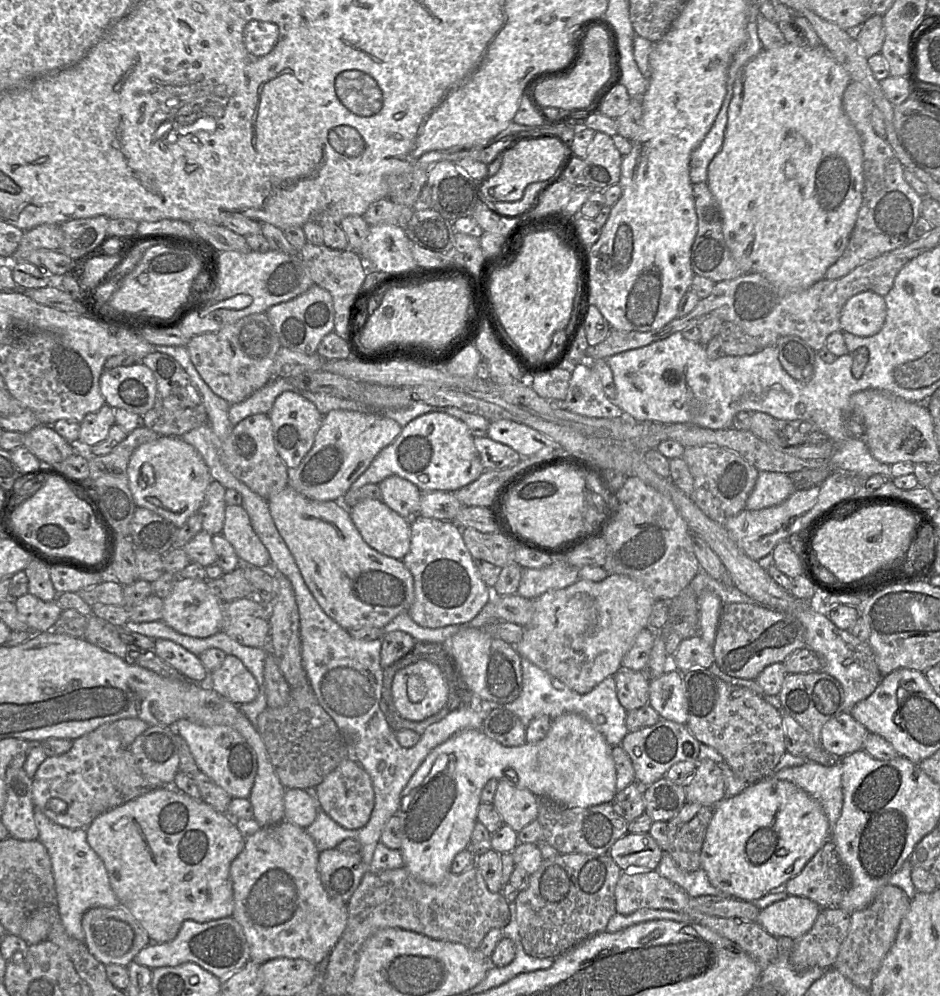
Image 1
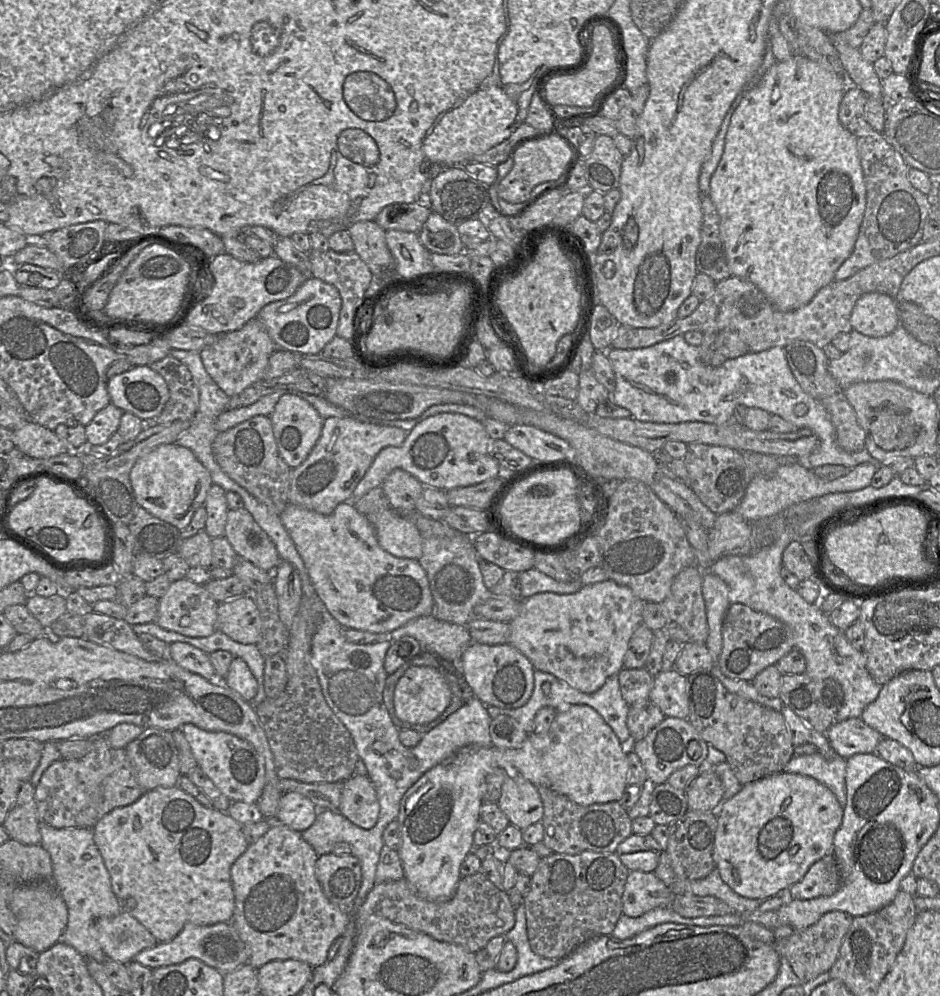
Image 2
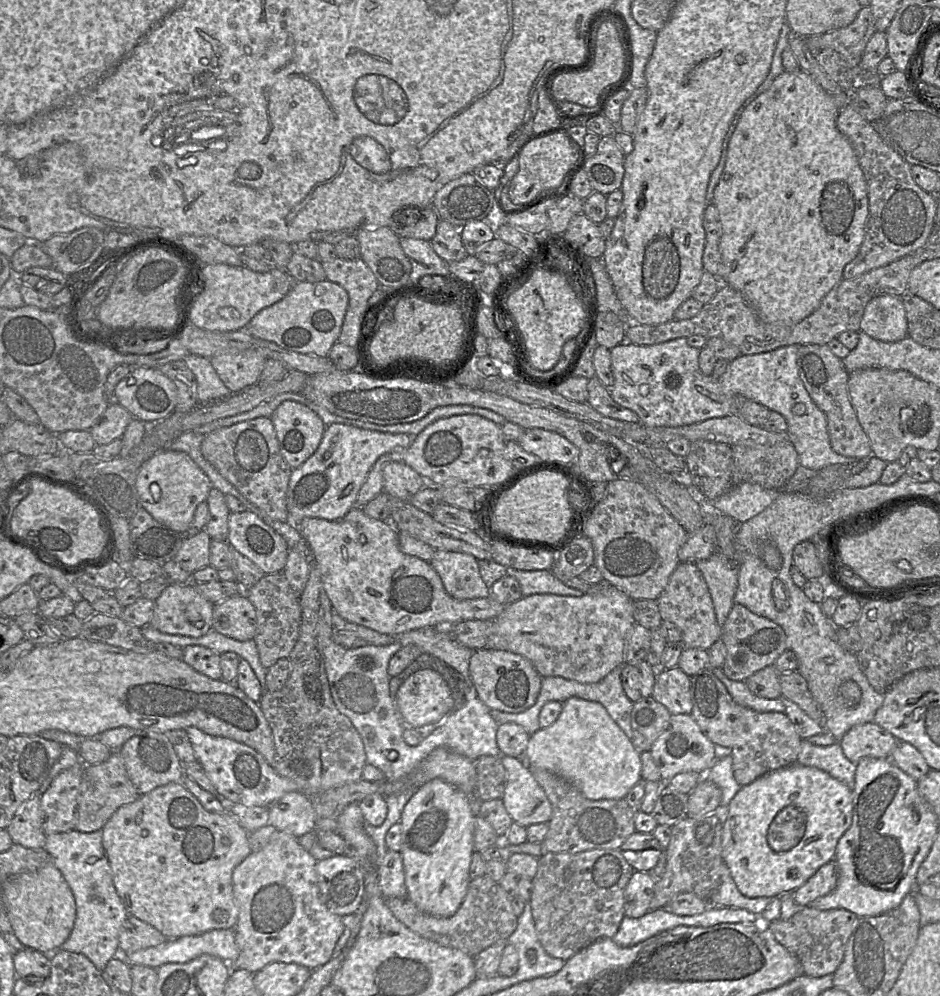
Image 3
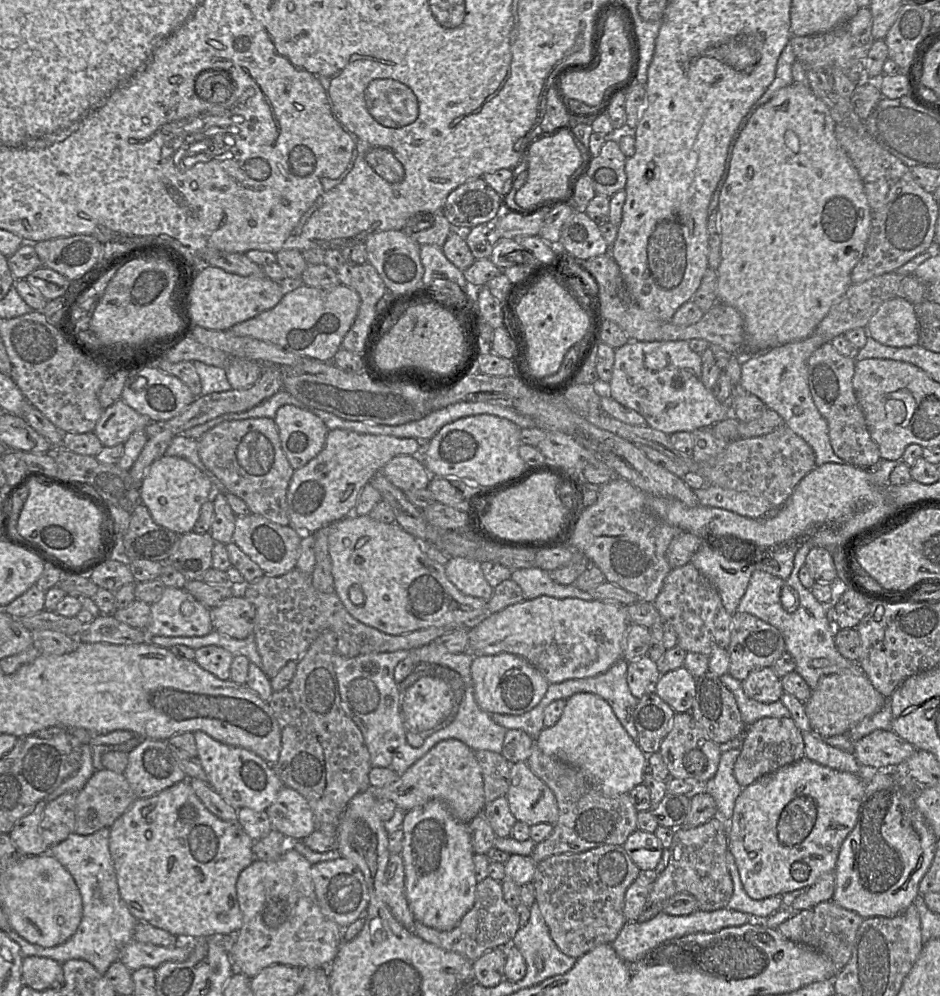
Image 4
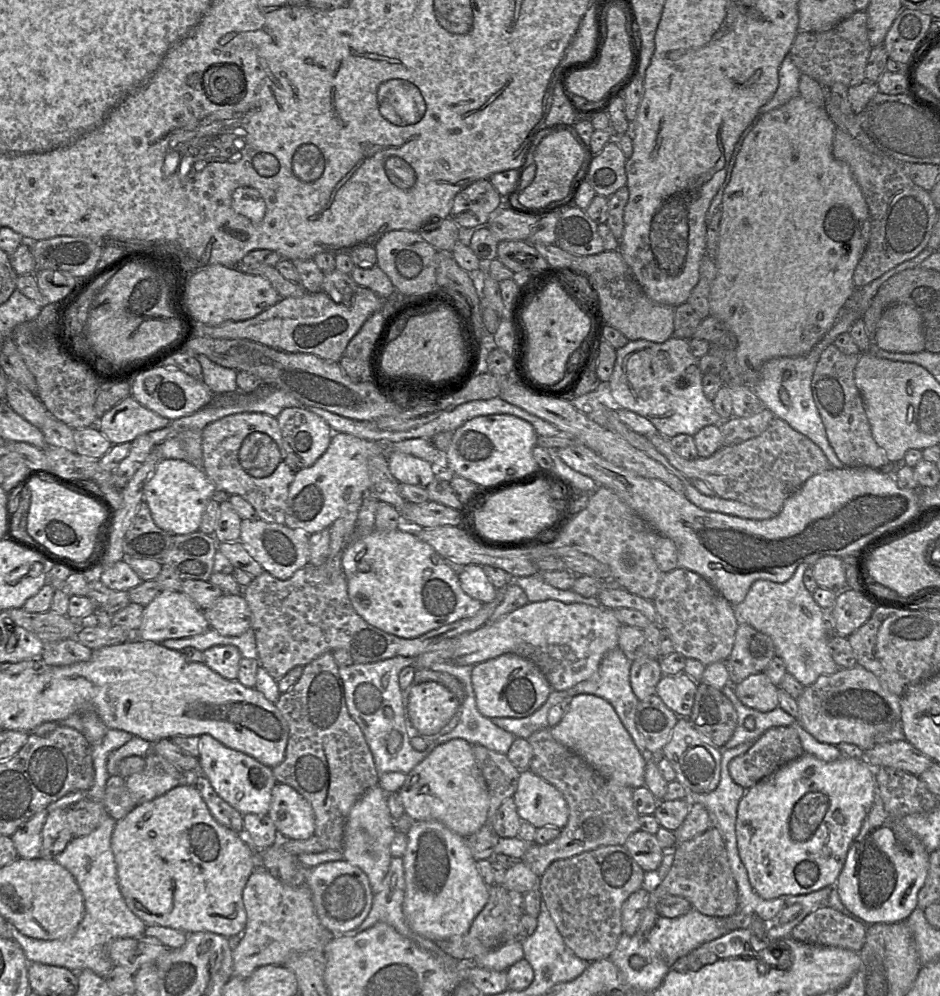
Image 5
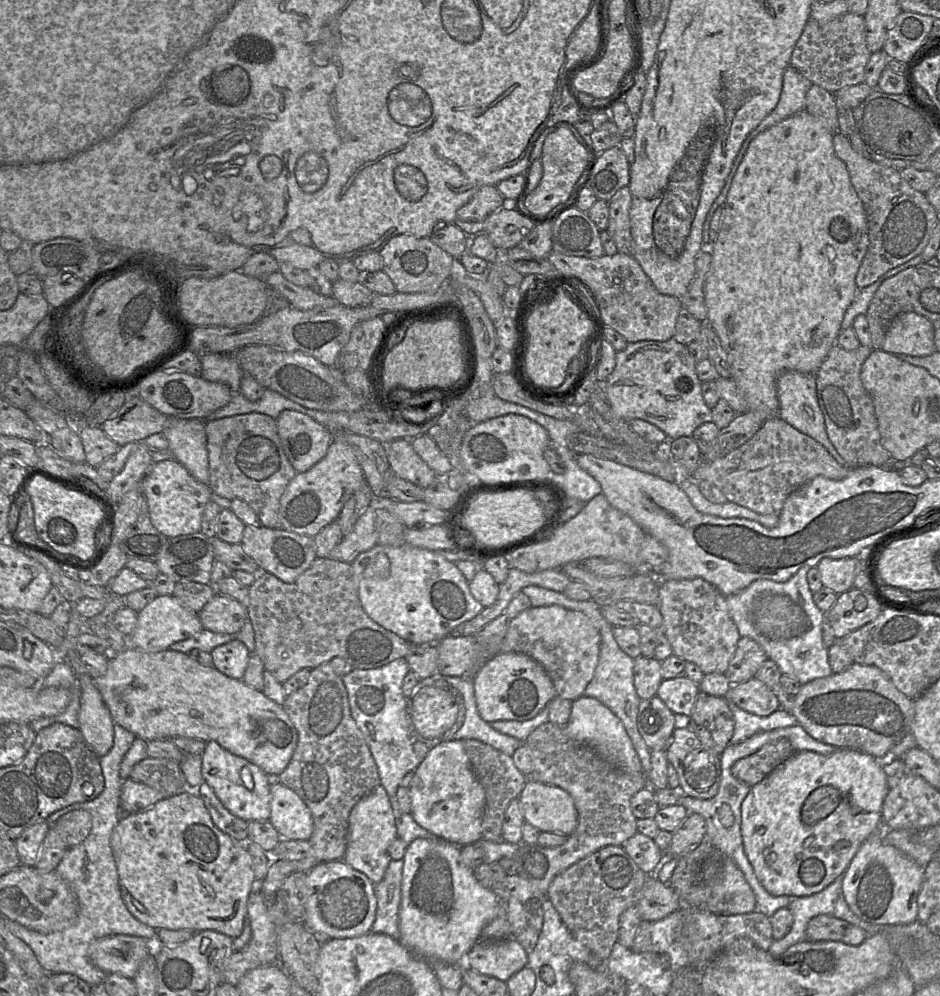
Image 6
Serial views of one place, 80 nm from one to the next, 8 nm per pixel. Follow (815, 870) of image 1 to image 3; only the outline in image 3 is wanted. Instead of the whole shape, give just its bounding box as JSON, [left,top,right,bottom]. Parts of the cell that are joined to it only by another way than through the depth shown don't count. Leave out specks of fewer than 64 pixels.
[792,861,838,908]

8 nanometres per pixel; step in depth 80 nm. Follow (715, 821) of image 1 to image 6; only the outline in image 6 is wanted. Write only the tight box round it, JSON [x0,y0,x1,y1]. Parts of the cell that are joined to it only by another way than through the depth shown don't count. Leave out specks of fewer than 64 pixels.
[741,749,888,897]

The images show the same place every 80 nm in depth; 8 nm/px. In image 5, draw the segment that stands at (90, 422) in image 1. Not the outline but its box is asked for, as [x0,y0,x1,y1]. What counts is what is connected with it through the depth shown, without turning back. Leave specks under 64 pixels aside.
[97,395,170,445]

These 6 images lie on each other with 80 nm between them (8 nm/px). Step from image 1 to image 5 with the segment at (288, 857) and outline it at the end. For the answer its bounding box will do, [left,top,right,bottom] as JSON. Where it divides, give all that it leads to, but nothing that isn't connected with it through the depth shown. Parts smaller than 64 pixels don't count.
[232,866,335,979]

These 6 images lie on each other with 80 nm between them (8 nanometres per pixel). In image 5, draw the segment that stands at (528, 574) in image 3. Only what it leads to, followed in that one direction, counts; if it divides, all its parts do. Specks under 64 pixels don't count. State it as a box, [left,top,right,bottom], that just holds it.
[513,572,603,607]

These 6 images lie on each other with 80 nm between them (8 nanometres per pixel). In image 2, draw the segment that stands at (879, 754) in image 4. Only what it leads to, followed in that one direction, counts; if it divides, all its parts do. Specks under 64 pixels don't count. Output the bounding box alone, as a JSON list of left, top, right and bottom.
[825,718,883,759]

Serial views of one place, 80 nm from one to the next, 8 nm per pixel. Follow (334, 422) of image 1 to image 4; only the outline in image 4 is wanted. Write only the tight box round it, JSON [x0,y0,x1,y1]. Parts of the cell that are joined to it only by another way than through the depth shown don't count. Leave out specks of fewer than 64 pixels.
[287,429,423,533]

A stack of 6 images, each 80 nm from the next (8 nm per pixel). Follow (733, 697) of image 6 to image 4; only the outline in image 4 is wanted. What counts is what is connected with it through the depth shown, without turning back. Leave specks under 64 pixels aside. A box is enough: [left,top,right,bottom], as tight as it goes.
[742,667,784,703]

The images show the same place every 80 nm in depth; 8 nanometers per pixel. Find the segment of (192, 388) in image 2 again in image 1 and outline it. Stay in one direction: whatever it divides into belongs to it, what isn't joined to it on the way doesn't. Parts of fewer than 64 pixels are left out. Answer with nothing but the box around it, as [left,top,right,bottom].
[141,351,206,437]

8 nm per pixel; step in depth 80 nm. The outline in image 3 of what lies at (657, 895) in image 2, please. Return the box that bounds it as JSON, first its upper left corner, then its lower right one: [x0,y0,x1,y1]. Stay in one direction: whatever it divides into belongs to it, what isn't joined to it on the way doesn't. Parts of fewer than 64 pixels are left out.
[624,871,656,918]

